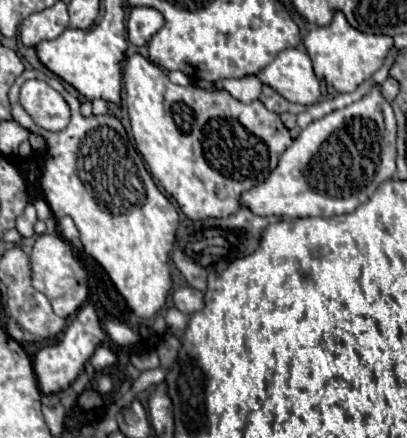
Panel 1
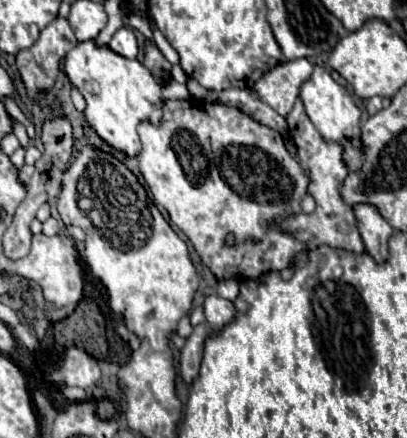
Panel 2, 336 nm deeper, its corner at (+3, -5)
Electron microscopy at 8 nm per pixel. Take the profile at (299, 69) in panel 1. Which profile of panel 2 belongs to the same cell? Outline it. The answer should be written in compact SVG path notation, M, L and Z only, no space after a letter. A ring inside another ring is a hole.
M313 63L313 75L309 77L309 81L305 81L301 85L299 97L305 105L307 117L317 127L317 131L323 135L323 139L341 143L345 139L353 139L359 135L359 117L361 117L359 107L355 105L349 91L343 85L339 85L337 81L333 81L333 77L321 65Z

